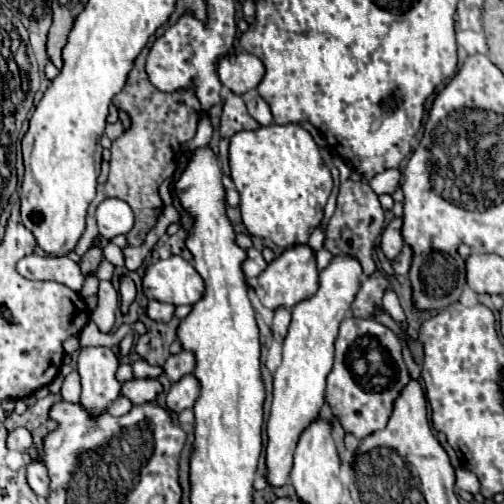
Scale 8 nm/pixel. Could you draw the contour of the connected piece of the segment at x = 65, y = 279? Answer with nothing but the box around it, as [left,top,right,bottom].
[18,255,84,291]

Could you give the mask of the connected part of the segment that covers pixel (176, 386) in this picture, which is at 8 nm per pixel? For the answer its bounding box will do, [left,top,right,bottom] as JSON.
[168,373,200,413]

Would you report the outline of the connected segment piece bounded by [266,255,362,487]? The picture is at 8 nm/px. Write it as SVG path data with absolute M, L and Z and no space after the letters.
M334 255L328 267L320 271L318 291L310 299L296 303L292 309L292 323L282 349L282 365L274 373L274 399L266 423L266 481L272 487L282 487L288 483L296 443L304 429L320 417L326 377L334 361L334 341L346 311L356 299L360 277L362 267L354 255Z

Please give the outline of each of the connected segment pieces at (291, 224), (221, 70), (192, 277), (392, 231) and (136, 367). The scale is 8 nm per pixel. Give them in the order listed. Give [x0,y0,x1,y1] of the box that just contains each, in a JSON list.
[[230,123,334,249],[218,53,264,95],[142,255,204,305],[382,219,404,261],[132,359,162,378]]

